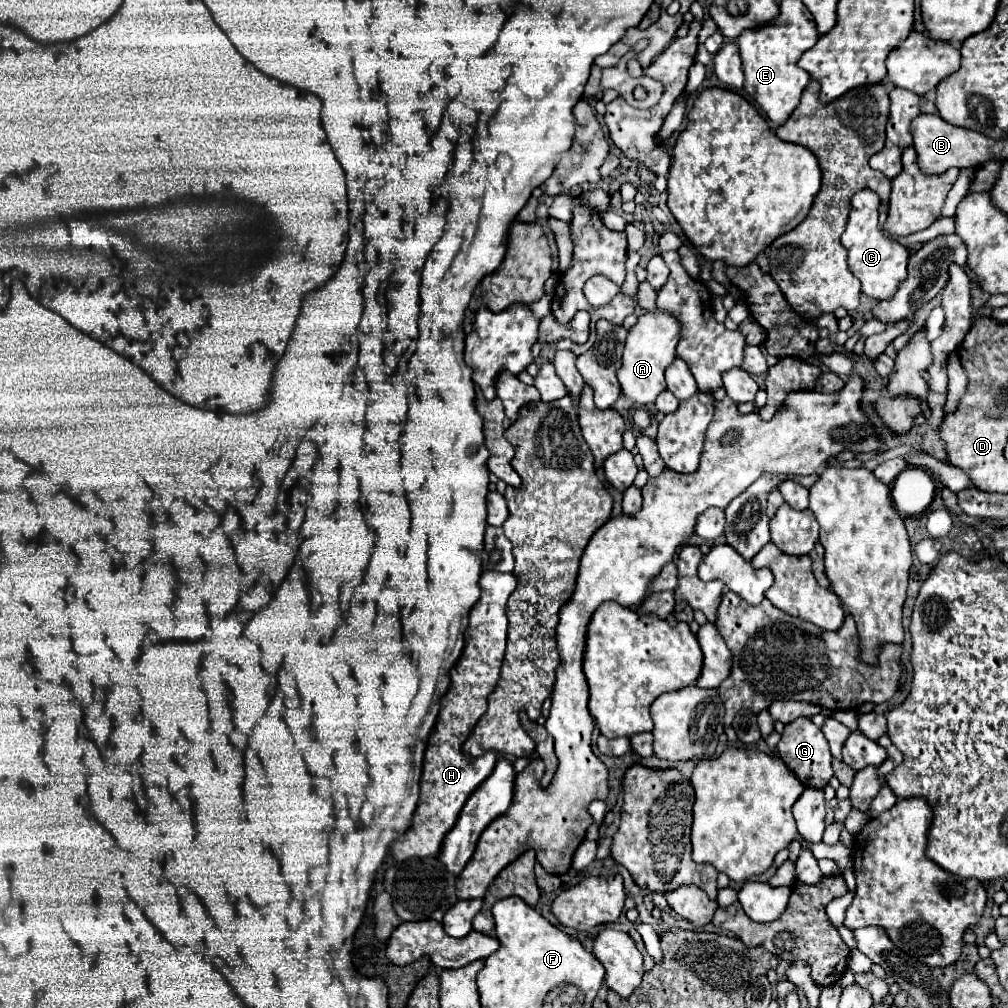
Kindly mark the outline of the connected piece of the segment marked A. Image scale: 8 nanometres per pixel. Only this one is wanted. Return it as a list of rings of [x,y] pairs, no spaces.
[[[653,310],[639,316],[637,324],[629,330],[621,368],[619,368],[619,382],[623,388],[623,394],[635,404],[635,406],[647,406],[653,404],[655,398],[667,388],[665,386],[665,368],[675,360],[675,348],[681,338],[681,324],[679,320],[667,312],[667,310]]]

